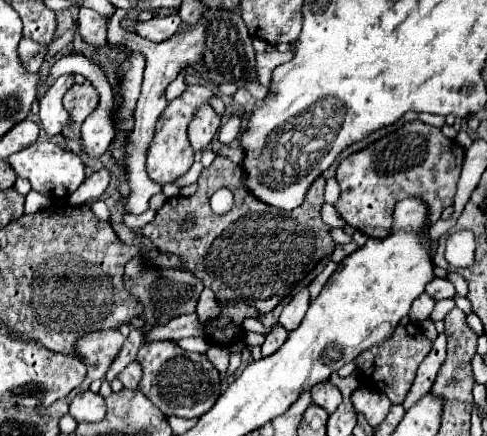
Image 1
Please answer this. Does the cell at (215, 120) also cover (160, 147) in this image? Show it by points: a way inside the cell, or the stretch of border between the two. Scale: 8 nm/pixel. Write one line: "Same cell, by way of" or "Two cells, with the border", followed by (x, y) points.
Two cells, with the border (198, 154), (195, 147), (191, 145), (188, 126), (198, 106), (208, 104)

